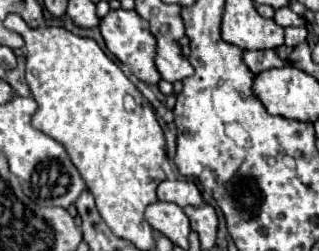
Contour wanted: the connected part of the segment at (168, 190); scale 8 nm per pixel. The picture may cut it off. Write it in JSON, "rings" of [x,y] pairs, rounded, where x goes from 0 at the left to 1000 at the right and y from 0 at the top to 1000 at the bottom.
{"rings":[[[517,713],[517,721],[505,721],[492,745],[492,785],[505,801],[555,809],[561,825],[580,825],[580,817],[630,825],[636,817],[636,785],[599,713],[549,713],[549,721]]]}

